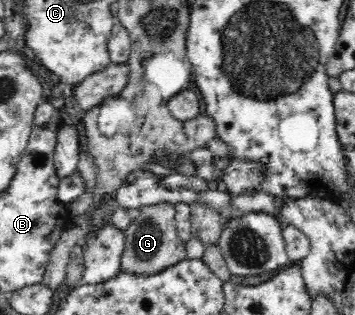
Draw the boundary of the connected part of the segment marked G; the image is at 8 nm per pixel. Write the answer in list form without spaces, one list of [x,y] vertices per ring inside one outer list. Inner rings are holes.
[[[154,203],[142,205],[138,208],[139,214],[132,218],[130,225],[124,229],[125,248],[122,254],[121,271],[152,275],[184,260],[184,245],[178,238],[175,219],[175,206],[170,203]]]

